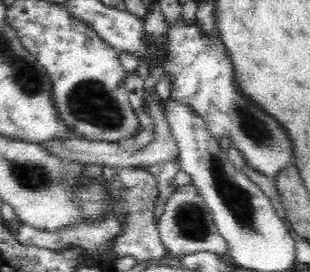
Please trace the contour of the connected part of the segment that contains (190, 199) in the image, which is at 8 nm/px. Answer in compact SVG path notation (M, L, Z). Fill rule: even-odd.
M192 183L179 186L177 192L173 192L169 196L169 200L159 212L158 229L166 252L173 256L183 256L201 251L223 255L228 250L227 241L219 234L209 207Z

